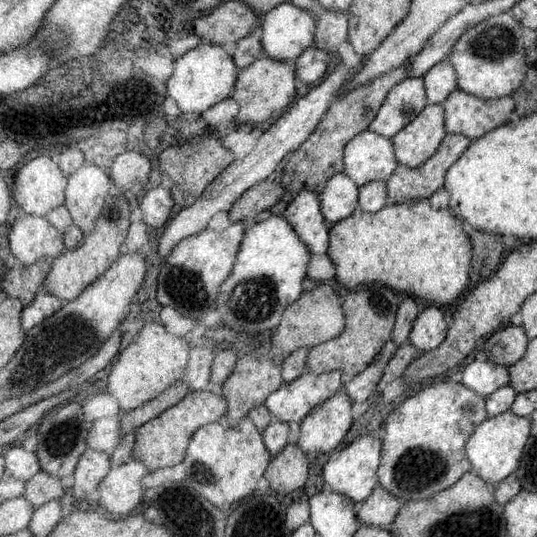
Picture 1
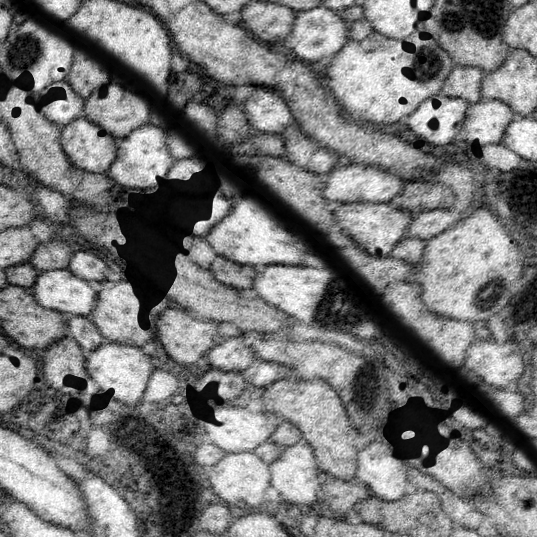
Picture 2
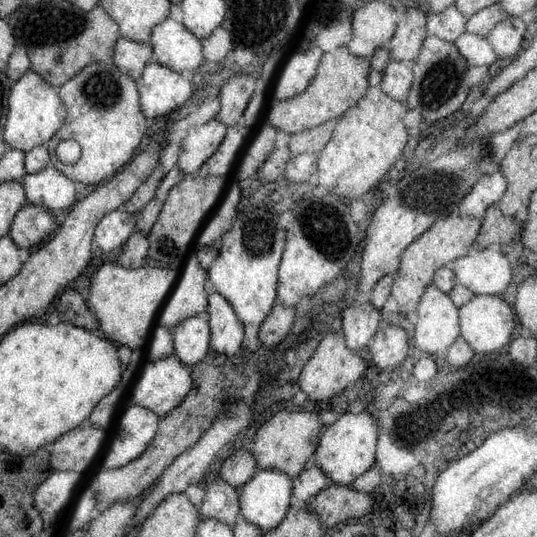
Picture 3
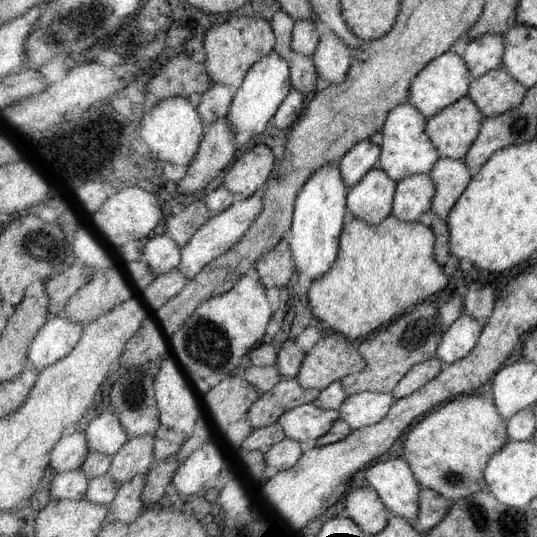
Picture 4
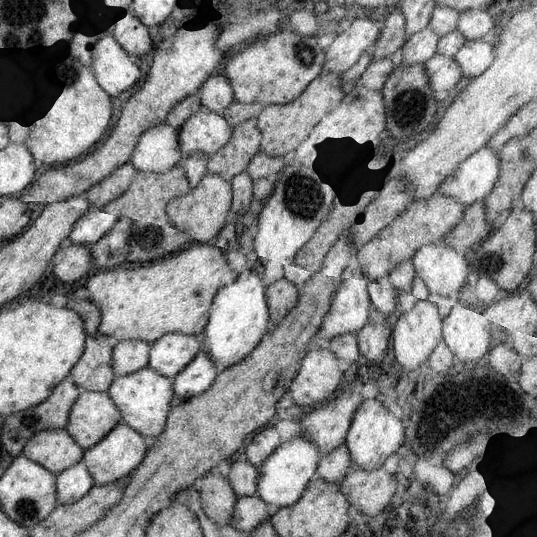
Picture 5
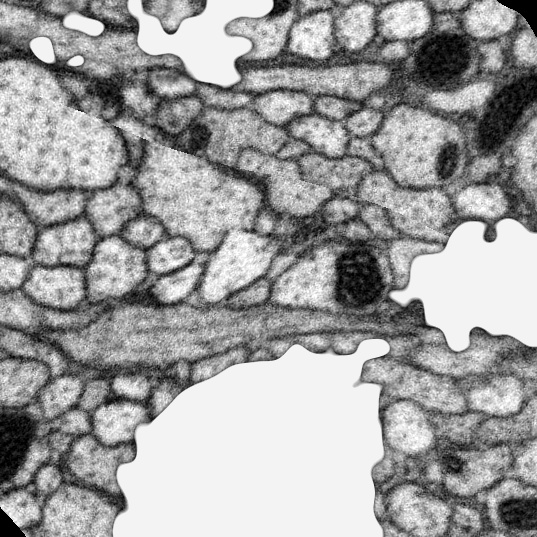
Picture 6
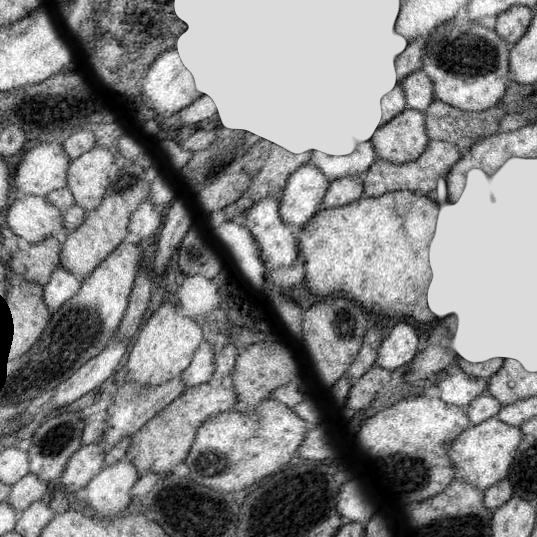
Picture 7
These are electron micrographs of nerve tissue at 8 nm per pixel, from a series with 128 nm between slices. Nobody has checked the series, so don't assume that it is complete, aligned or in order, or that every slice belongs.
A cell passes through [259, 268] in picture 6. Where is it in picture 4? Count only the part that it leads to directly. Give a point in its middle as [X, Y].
[321, 211]

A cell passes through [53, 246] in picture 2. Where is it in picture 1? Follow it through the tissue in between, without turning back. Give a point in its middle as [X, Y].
[332, 29]

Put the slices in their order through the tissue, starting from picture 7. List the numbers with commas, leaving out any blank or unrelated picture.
7, 1, 3, 2, 6, 5, 4

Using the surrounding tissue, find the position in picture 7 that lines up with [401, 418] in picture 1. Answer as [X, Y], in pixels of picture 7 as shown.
[376, 432]

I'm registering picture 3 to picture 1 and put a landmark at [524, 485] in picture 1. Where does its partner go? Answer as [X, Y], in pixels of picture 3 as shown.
[6, 73]

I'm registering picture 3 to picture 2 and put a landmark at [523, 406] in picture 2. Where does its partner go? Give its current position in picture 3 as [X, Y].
[405, 7]

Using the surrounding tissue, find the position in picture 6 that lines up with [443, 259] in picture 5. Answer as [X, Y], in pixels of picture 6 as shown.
[416, 415]

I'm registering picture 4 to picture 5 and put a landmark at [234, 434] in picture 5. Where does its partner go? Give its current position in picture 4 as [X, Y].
[309, 112]

